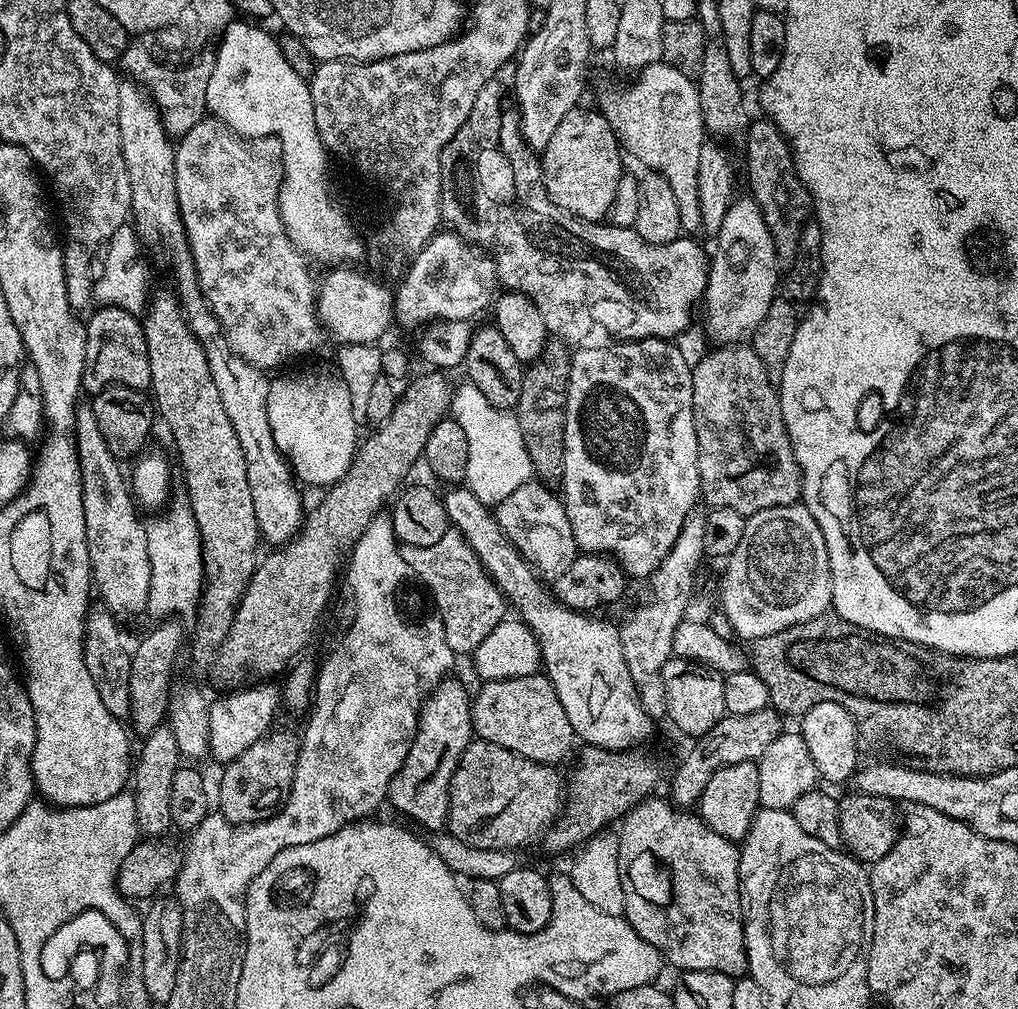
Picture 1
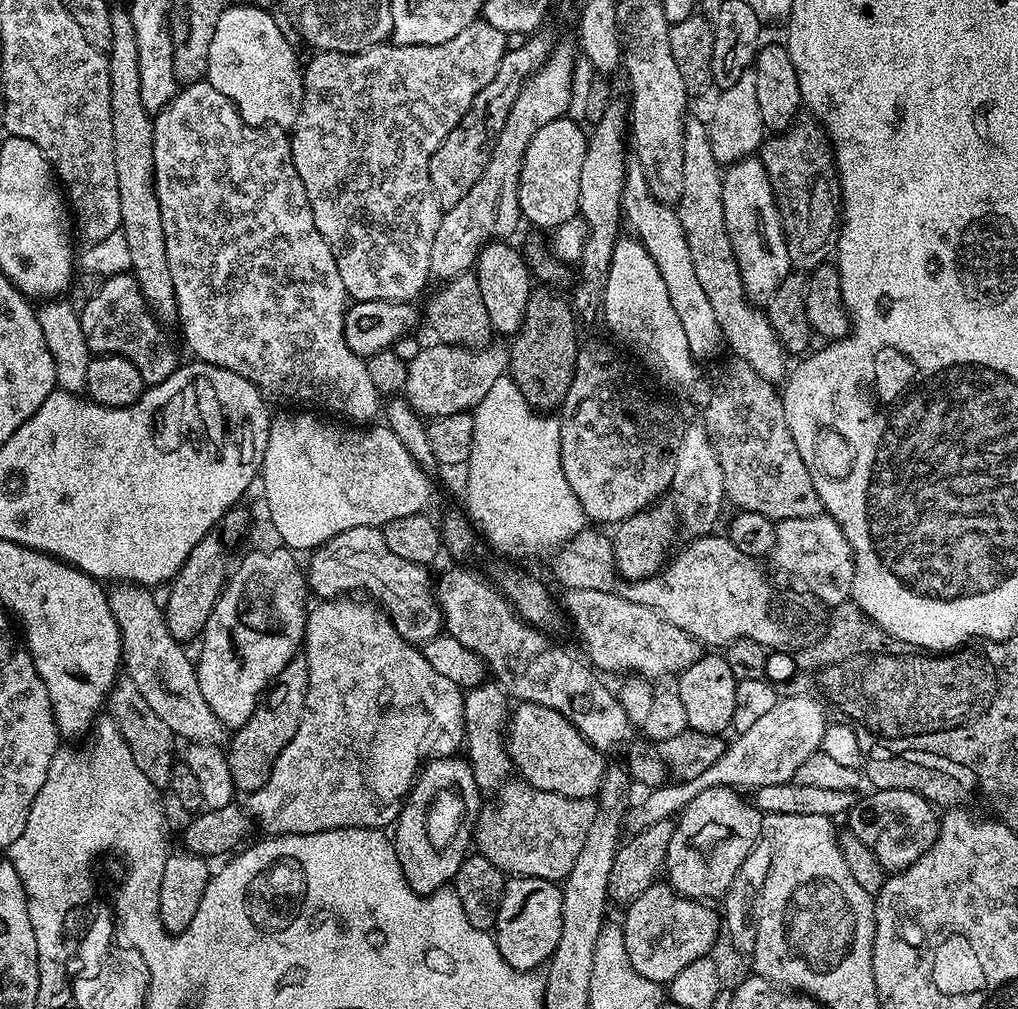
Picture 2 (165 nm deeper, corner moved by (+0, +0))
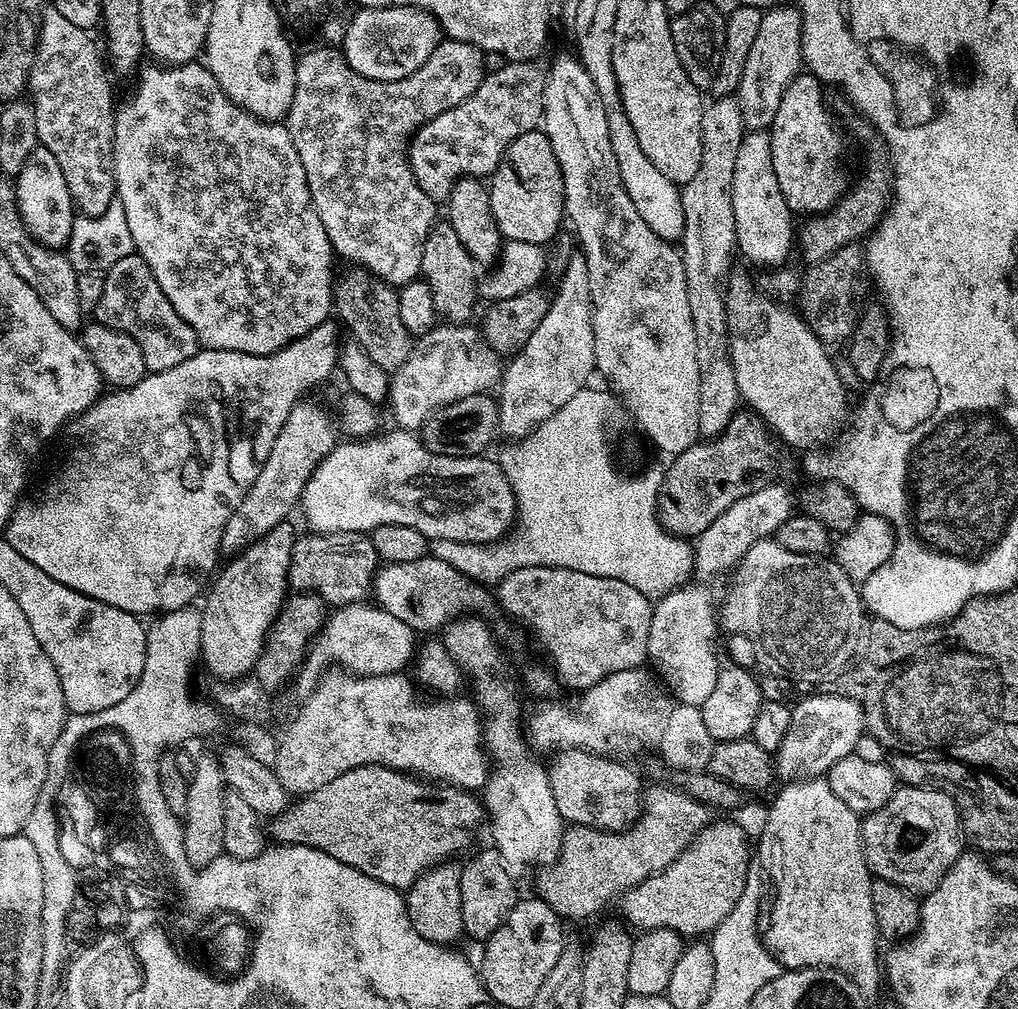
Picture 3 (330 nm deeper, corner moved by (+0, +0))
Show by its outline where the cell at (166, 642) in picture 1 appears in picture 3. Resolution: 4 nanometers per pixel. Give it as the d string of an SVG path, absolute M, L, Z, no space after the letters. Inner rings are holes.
M301 399L290 410L290 418L282 422L282 430L278 430L278 438L274 438L274 446L270 446L270 455L266 457L266 462L262 462L258 478L254 478L250 490L246 490L246 498L242 498L234 514L230 514L226 530L222 530L221 553L241 552L247 544L252 544L274 526L285 523L288 515L297 511L306 482L322 458L326 458L326 454L336 447L338 424L333 413L331 416L322 405L308 399Z

